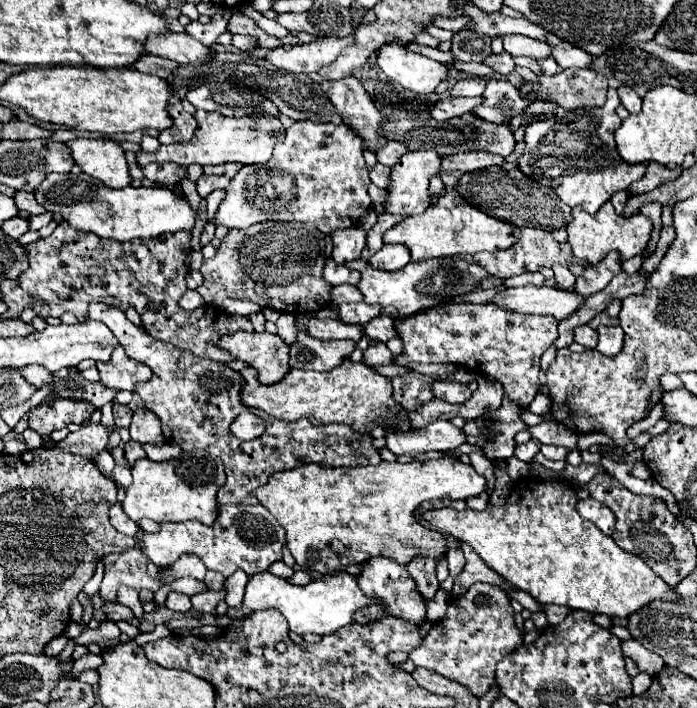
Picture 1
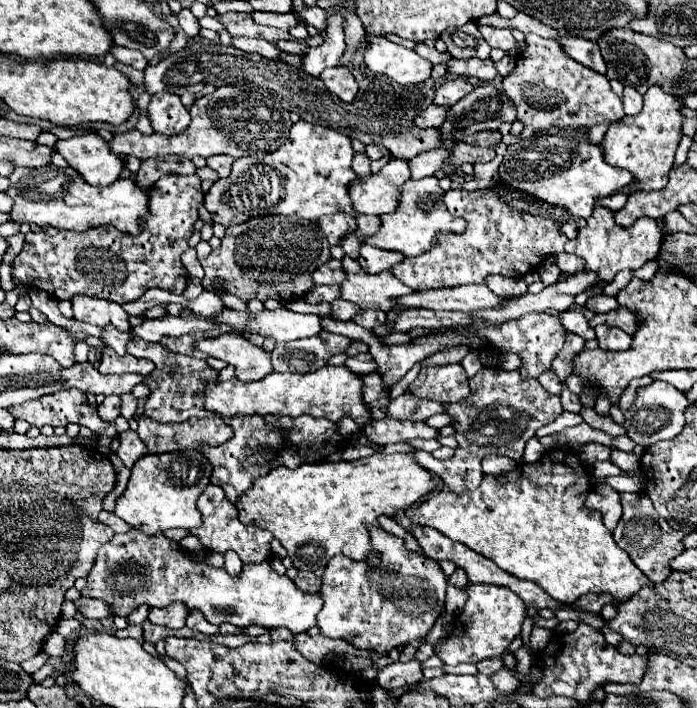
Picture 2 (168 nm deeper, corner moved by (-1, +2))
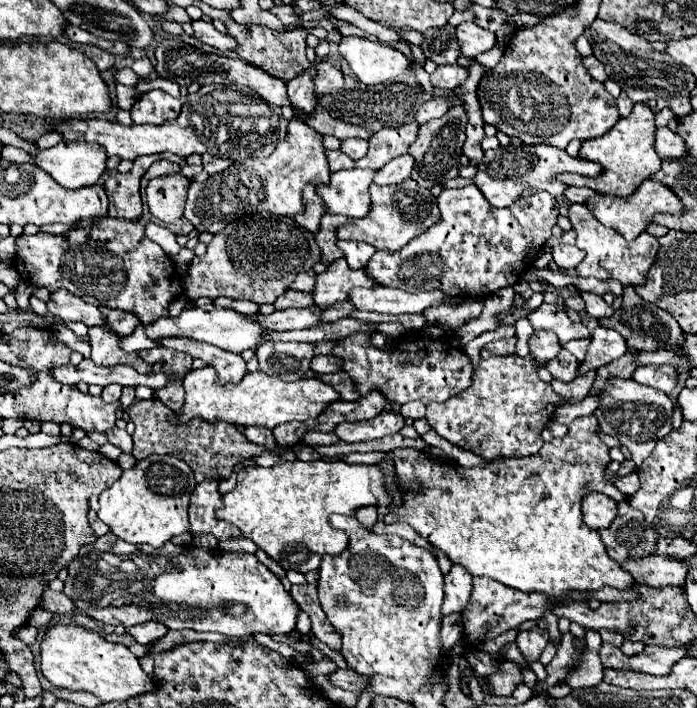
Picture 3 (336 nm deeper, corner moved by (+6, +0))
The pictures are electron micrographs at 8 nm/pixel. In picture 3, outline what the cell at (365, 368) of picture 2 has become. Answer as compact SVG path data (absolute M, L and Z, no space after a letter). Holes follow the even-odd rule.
M333 354L315 356L311 362L311 370L317 374L331 374L331 372L339 372L341 364L343 364L343 360L337 360L337 356L333 356Z

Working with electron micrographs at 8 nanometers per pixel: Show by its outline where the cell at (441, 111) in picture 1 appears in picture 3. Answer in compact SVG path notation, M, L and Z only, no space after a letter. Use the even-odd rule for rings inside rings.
M403 124L397 128L383 128L373 134L369 140L369 152L365 158L357 160L357 168L371 168L371 170L381 170L389 160L395 156L401 156L407 152L409 144L417 138L419 124Z

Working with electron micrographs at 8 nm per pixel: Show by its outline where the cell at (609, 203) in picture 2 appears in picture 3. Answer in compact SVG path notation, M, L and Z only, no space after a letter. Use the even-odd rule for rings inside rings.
M571 186L571 188L567 188L567 192L565 192L565 200L587 204L587 200L589 200L591 196L595 196L595 194L597 194L597 192L589 190L589 188L575 188L575 186Z

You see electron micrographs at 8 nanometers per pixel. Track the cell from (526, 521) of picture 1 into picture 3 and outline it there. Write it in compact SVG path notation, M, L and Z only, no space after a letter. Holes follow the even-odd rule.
M583 416L568 425L567 436L545 442L543 448L527 458L507 458L499 464L487 464L477 468L463 468L453 460L433 462L421 450L399 448L393 452L395 468L401 482L407 482L405 500L399 508L393 508L395 520L407 522L435 548L443 550L455 564L467 568L473 576L489 576L505 586L513 586L523 592L541 592L547 596L567 596L573 590L589 592L603 586L631 588L633 578L605 552L605 544L599 532L591 530L581 518L581 500L585 494L598 491L617 503L625 495L611 482L605 482L603 472L609 460L609 448L595 434L597 418Z

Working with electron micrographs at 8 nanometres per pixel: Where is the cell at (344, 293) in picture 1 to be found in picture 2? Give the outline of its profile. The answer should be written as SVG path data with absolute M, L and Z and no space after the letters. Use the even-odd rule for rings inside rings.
M312 286L312 290L308 290L302 298L308 304L318 304L318 302L332 302L340 296L340 288L338 286Z

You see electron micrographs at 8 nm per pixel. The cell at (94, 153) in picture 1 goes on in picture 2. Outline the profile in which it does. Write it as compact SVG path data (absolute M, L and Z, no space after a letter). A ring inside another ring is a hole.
M80 134L56 142L56 152L92 186L110 186L120 178L122 160L98 134Z

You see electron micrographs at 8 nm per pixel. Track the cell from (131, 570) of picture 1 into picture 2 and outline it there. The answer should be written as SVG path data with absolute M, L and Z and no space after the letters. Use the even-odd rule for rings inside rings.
M136 528L128 530L126 534L114 534L114 538L98 550L96 562L86 578L86 588L80 594L104 600L106 604L110 604L114 616L128 616L142 604L150 608L166 608L172 602L182 602L188 612L198 610L210 624L216 626L224 622L230 622L238 628L258 624L264 628L288 628L292 634L306 632L308 628L316 626L316 614L322 610L320 594L304 594L288 576L278 576L268 562L242 564L242 572L238 576L230 576L226 568L214 568L202 558L192 558L188 550L184 550L178 542L168 540L164 534L148 538Z

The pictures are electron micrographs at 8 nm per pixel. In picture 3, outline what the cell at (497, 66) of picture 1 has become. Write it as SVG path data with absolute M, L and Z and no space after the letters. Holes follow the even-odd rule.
M453 64L453 66L437 66L437 70L431 74L431 84L435 88L443 88L443 90L453 90L459 84L463 84L469 78L469 70Z

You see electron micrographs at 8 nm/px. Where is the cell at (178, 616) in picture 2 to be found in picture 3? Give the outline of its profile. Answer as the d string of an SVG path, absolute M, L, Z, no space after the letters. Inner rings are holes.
M145 622L145 624L137 624L133 628L127 628L127 632L139 642L139 644L149 644L157 638L163 638L169 630L163 624L153 624L153 622Z

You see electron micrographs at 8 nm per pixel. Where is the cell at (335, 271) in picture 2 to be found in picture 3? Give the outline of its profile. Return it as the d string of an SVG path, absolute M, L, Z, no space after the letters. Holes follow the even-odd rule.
M309 270L309 272L301 272L297 274L295 282L291 284L293 290L301 290L301 292L313 292L313 284L315 284L315 270Z

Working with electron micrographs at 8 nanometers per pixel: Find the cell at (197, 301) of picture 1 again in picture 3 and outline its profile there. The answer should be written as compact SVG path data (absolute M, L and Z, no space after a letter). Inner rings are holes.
M107 308L105 310L107 316L107 324L121 334L131 334L135 330L135 320L137 316L133 316L133 312L121 312L119 308Z

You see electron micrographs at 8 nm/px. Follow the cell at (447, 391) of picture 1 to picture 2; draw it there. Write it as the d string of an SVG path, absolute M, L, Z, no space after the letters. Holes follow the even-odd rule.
M460 364L422 368L418 378L410 384L410 392L418 398L434 402L460 402L470 394L468 376Z

